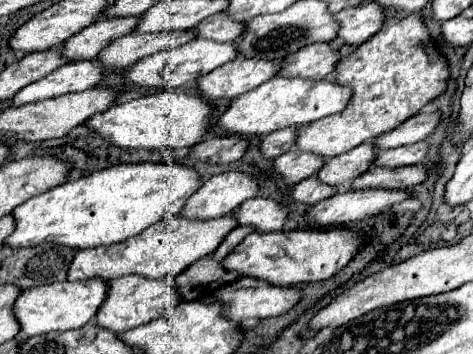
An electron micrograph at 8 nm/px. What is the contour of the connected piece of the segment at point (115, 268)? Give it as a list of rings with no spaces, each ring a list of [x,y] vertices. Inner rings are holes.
[[[228,214],[214,220],[196,220],[196,218],[184,218],[184,216],[164,216],[156,224],[148,226],[144,232],[132,236],[130,240],[124,240],[120,244],[112,246],[98,246],[98,248],[86,248],[78,250],[70,270],[68,280],[82,280],[82,278],[102,278],[112,280],[128,274],[144,274],[154,278],[166,278],[166,276],[178,276],[186,268],[190,268],[200,258],[212,254],[226,234],[238,226],[238,220]]]

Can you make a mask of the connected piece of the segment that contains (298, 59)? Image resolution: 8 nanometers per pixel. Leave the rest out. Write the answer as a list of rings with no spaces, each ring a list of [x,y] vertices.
[[[310,44],[308,48],[300,48],[292,56],[286,56],[282,62],[280,76],[310,76],[312,80],[328,78],[336,64],[340,62],[340,52],[330,44]]]

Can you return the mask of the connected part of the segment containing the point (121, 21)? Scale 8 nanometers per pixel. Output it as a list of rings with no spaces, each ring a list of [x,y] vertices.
[[[140,16],[100,18],[96,24],[84,28],[76,36],[68,38],[64,42],[62,52],[70,62],[96,58],[110,42],[114,42],[116,38],[122,38],[126,34],[132,34],[138,24],[140,24]]]

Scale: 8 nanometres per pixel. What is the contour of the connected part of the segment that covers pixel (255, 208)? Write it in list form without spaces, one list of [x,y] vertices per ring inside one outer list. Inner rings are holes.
[[[250,198],[240,208],[236,218],[240,220],[240,226],[250,224],[256,226],[260,232],[276,232],[282,230],[288,220],[288,208],[284,208],[274,198]]]

